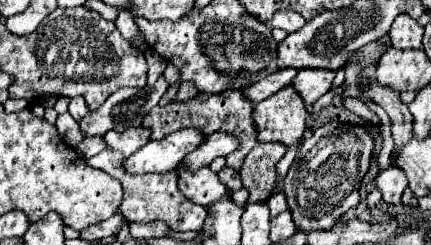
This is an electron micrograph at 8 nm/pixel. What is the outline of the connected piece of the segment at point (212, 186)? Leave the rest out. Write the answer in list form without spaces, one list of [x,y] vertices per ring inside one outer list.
[[[203,167],[195,173],[179,171],[179,189],[185,193],[185,197],[191,197],[191,201],[203,207],[209,207],[231,195],[231,189],[227,189],[219,181],[217,173],[213,173],[209,167]]]

